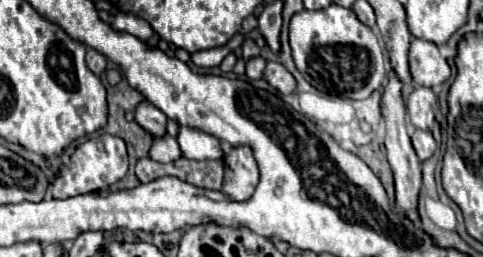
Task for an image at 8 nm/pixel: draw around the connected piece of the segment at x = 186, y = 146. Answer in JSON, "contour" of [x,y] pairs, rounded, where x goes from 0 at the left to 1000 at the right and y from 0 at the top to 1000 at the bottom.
{"contour":[[[375,494],[366,549],[379,588],[379,611],[387,619],[420,626],[420,619],[462,619],[466,611],[453,541],[420,510],[404,510],[400,494]]]}

